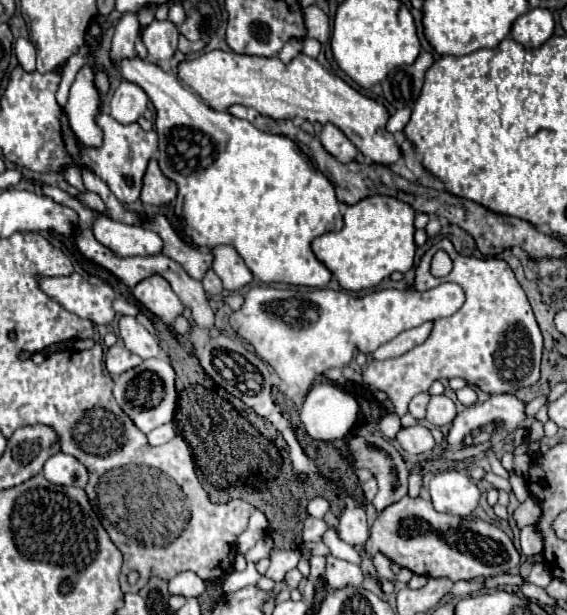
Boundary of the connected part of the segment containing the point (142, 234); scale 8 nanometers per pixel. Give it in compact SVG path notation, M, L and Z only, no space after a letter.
M97 216L93 222L93 234L97 242L113 250L117 256L147 256L159 254L163 248L163 240L147 228L123 224L111 220L109 216Z

